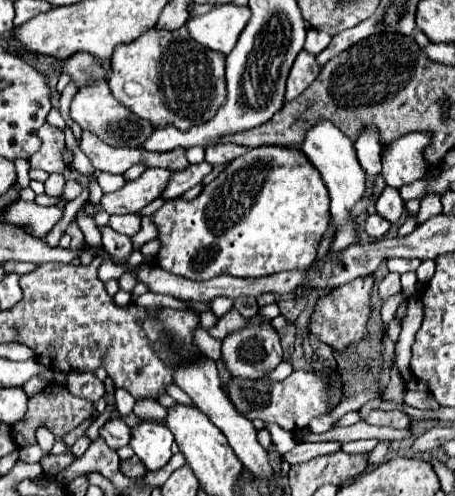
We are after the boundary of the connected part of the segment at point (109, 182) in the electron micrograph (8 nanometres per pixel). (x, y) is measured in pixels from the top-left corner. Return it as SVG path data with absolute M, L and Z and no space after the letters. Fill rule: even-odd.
M100 173L98 175L98 183L100 183L100 187L102 187L102 191L104 193L112 193L112 191L116 191L116 189L120 189L126 181L124 181L124 177L122 175L110 175L110 173Z

